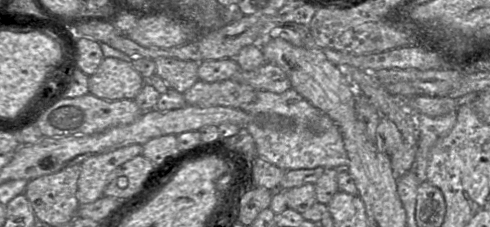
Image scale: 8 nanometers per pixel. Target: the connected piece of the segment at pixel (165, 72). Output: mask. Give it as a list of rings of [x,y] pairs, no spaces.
[[[158,57],[156,74],[166,81],[169,88],[184,93],[198,80],[199,62],[193,60],[180,60],[177,58]]]

